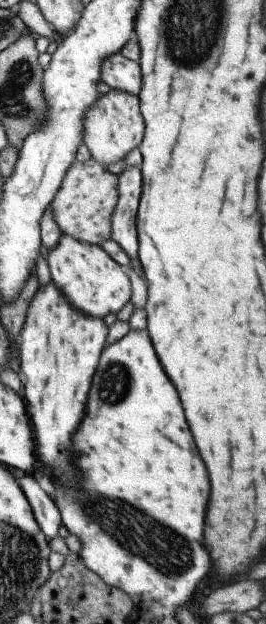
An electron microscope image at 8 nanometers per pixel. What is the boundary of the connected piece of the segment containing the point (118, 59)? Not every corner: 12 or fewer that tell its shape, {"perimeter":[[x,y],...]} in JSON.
{"perimeter":[[114,53],[100,65],[112,90],[138,97],[139,63]]}

